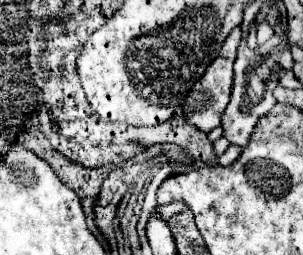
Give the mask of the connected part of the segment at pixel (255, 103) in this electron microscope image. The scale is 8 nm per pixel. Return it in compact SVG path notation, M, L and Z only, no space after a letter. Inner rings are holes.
M282 44L282 46L278 46L278 50L276 50L276 52L272 52L272 54L274 54L274 62L276 62L276 66L274 66L274 80L266 82L266 86L264 86L264 90L262 90L262 92L256 92L256 88L252 86L252 82L246 78L246 64L236 64L236 66L234 66L232 96L230 96L228 108L224 110L224 120L222 120L224 136L226 136L232 144L246 146L246 142L248 142L248 138L250 138L250 134L252 134L252 130L254 130L256 122L260 120L260 116L264 116L266 112L270 112L270 110L276 106L274 88L278 86L278 76L280 76L280 70L282 70L282 66L280 66L278 58L280 58L280 54L284 52L284 48L286 48L286 46ZM244 78L246 78L246 80L244 80Z

